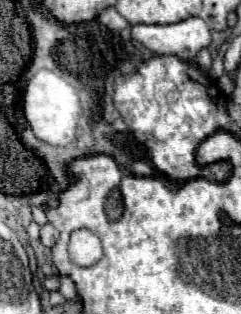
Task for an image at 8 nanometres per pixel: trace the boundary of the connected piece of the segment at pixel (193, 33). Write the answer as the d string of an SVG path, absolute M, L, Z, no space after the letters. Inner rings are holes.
M196 16L176 24L136 24L132 26L132 36L152 52L178 56L184 62L192 62L212 42L206 22Z

